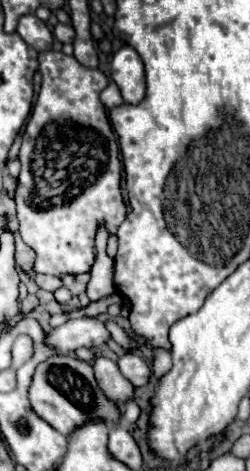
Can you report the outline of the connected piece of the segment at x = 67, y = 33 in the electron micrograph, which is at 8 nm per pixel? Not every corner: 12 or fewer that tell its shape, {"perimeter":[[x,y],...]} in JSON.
{"perimeter":[[58,23],[54,37],[60,43],[73,43],[72,25]]}

